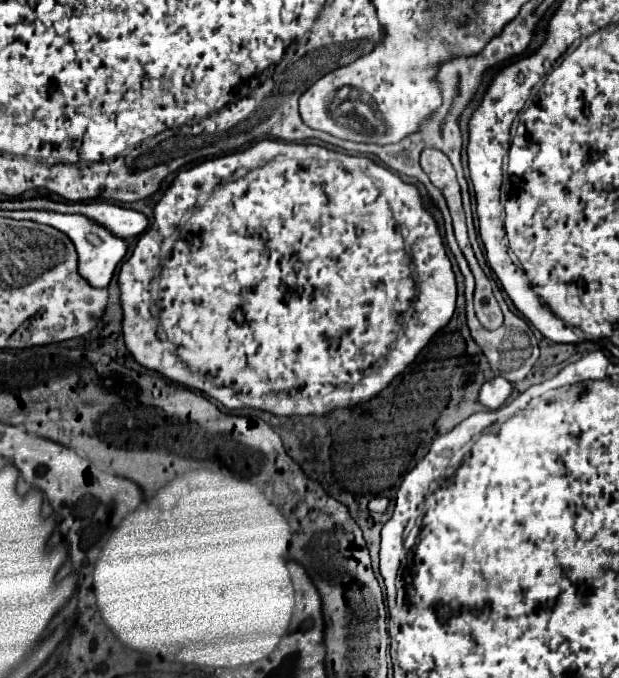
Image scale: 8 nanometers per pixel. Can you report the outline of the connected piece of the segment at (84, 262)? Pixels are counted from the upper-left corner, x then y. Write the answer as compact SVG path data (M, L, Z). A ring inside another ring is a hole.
M25 210L25 212L11 212L11 218L15 220L35 220L39 224L47 224L57 228L59 232L67 234L69 240L75 244L77 256L79 256L79 274L93 286L93 288L107 288L117 264L127 254L125 240L109 234L105 228L97 226L95 222L79 216L79 214L59 214L59 212L43 212L43 210Z

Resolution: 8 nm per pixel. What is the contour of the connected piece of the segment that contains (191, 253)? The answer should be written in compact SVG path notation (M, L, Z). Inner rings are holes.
M263 138L241 152L203 160L189 170L179 170L157 202L153 216L155 222L139 236L131 258L119 270L125 346L141 366L161 372L177 384L195 376L195 390L213 396L227 408L249 407L277 416L327 416L337 408L365 404L389 388L453 318L457 284L437 220L423 206L421 192L415 184L403 182L395 172L375 164L367 156L351 156L317 144L289 144ZM159 324L163 324L167 342L175 346L175 352L157 338Z

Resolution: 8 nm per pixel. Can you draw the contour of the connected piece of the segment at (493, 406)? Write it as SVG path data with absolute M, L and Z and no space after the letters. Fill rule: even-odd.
M497 376L497 378L493 378L493 380L489 380L489 382L483 384L483 388L479 392L479 402L487 410L497 410L507 400L507 396L511 394L511 390L513 390L511 382L507 382L501 376Z

